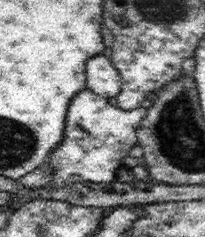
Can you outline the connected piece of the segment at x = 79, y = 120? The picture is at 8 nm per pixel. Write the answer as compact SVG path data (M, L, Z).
M85 87L70 101L65 119L64 139L45 163L51 167L51 185L62 187L80 181L108 184L116 180L123 159L130 155L130 149L137 144L136 130L146 117L146 112L147 109L141 106L124 111L111 105L107 97Z

